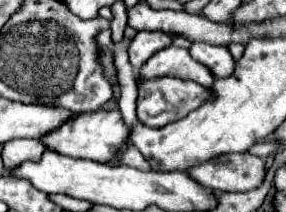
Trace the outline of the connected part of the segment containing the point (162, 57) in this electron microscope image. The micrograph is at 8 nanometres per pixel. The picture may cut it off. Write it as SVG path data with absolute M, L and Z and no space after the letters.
M168 46L160 52L156 52L140 70L138 76L144 79L153 79L162 76L174 76L174 78L182 78L182 80L192 80L202 84L204 88L212 88L214 86L214 76L212 72L202 66L196 64L192 60L192 56L188 54L186 48L176 48L176 46Z

